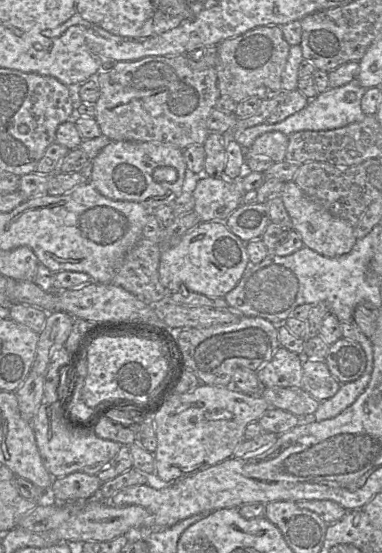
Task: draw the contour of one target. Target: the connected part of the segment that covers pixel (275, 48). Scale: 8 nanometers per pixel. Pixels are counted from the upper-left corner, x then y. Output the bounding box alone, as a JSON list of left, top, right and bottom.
[214,26,290,103]

